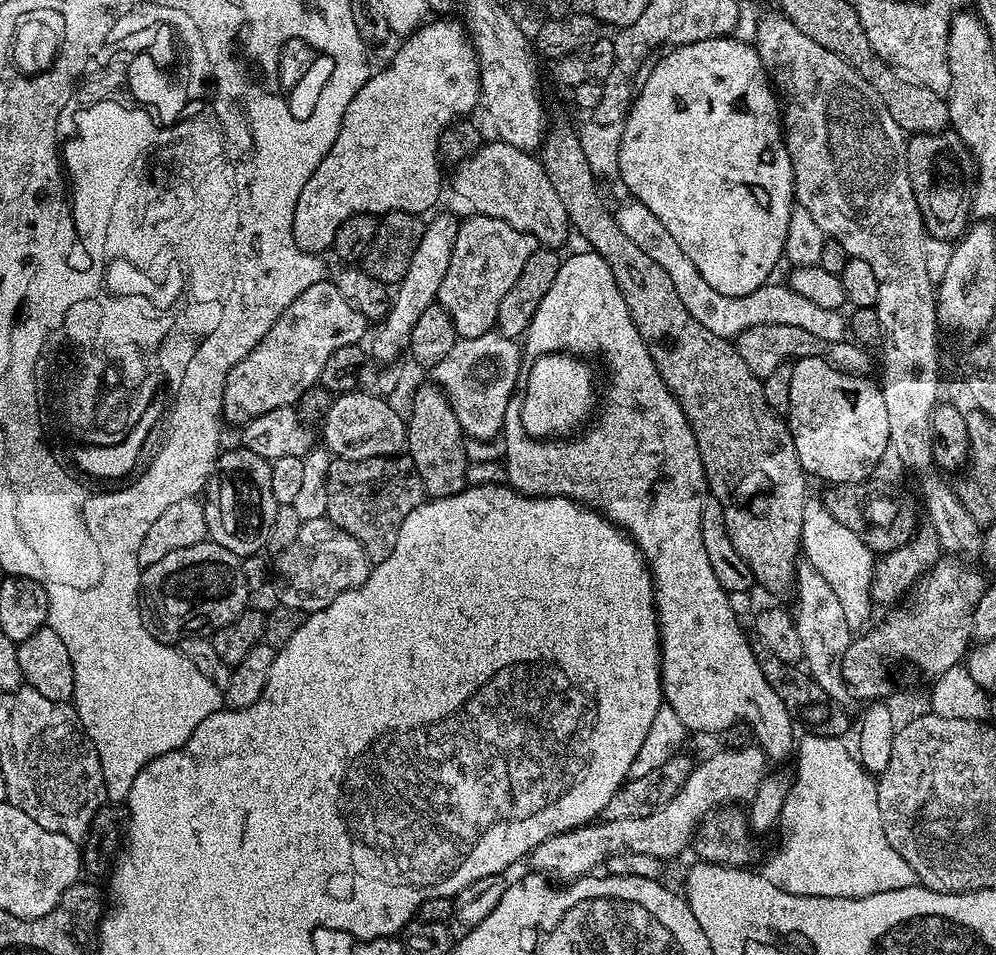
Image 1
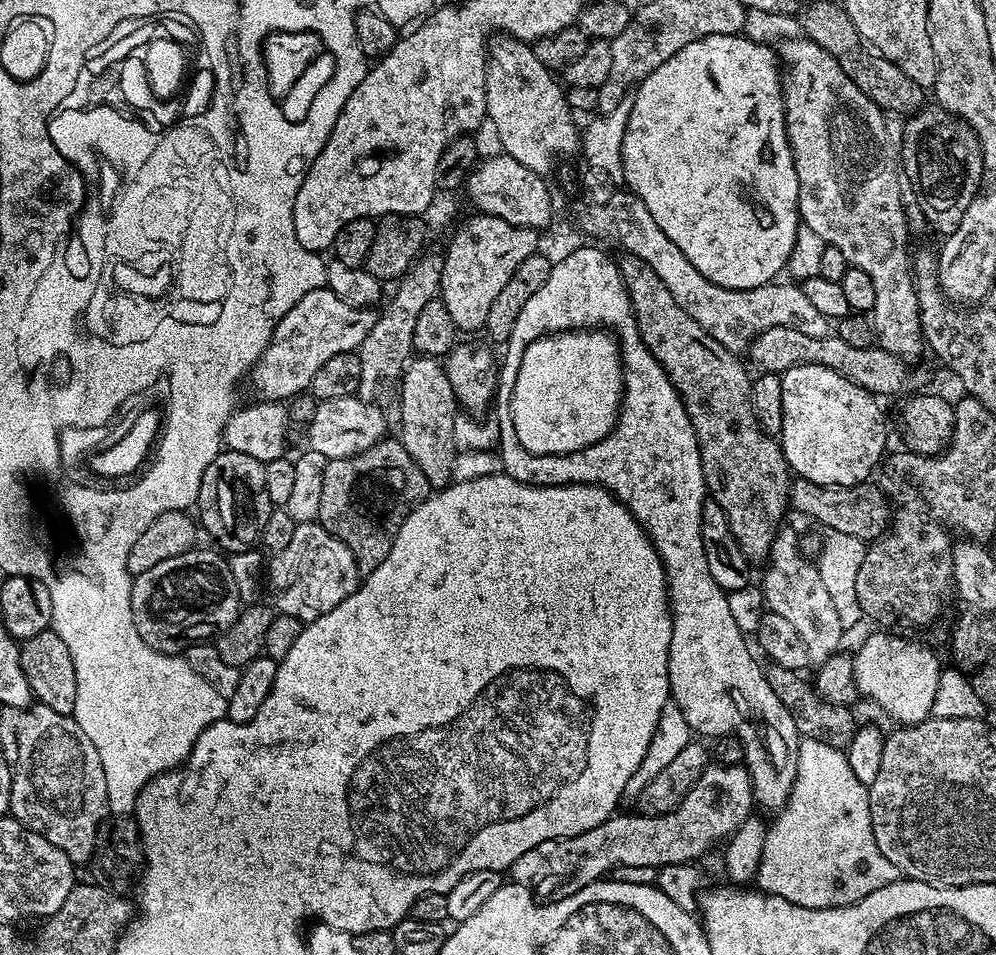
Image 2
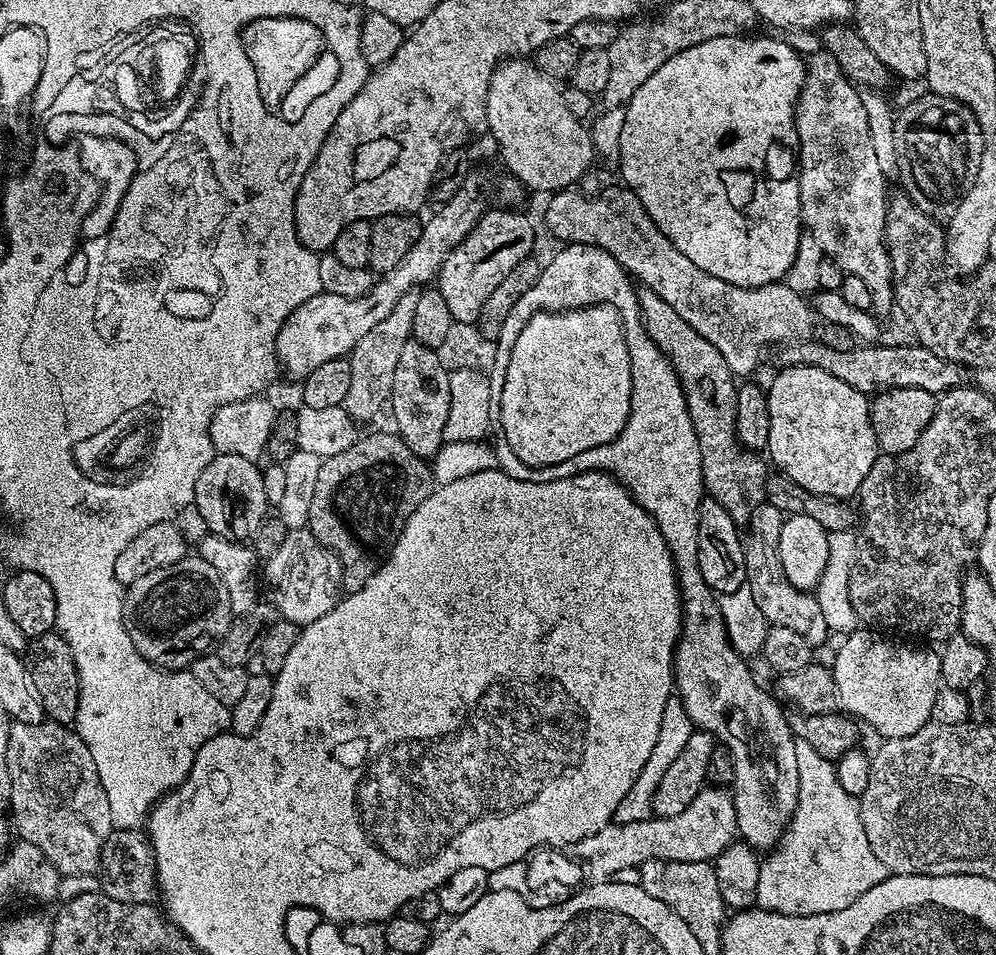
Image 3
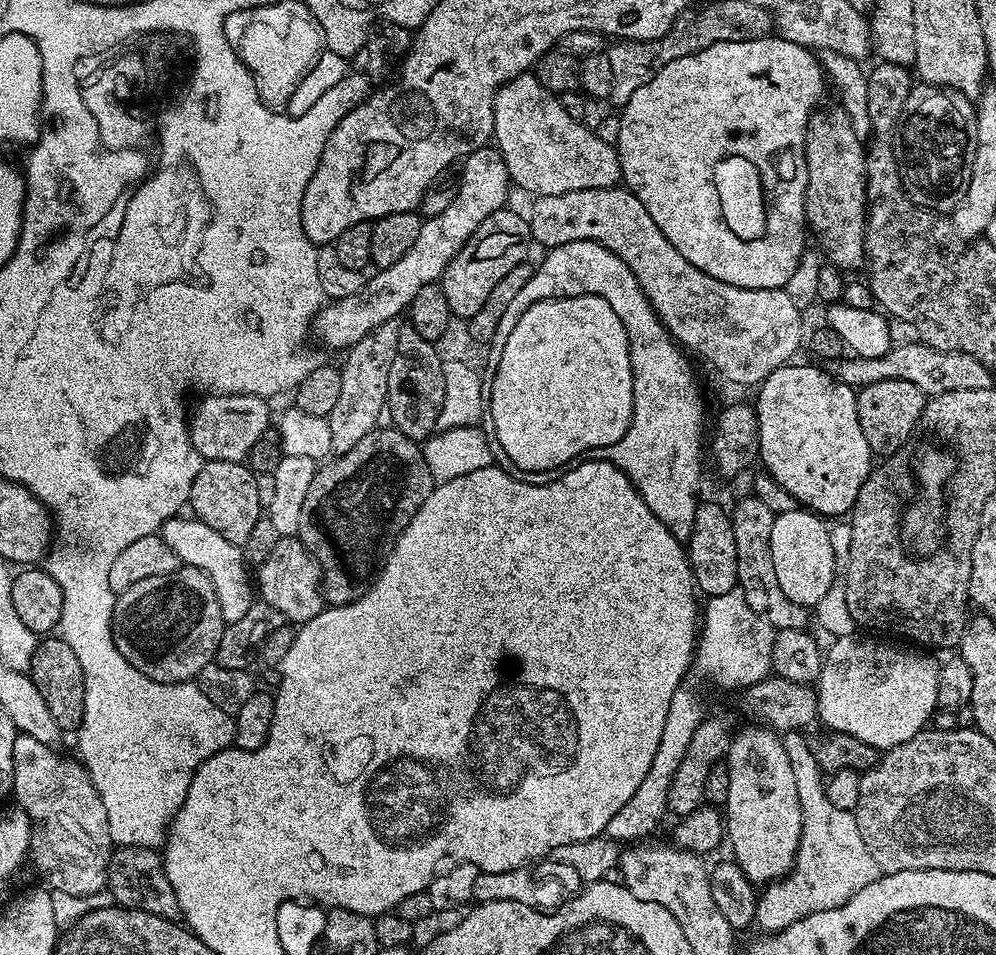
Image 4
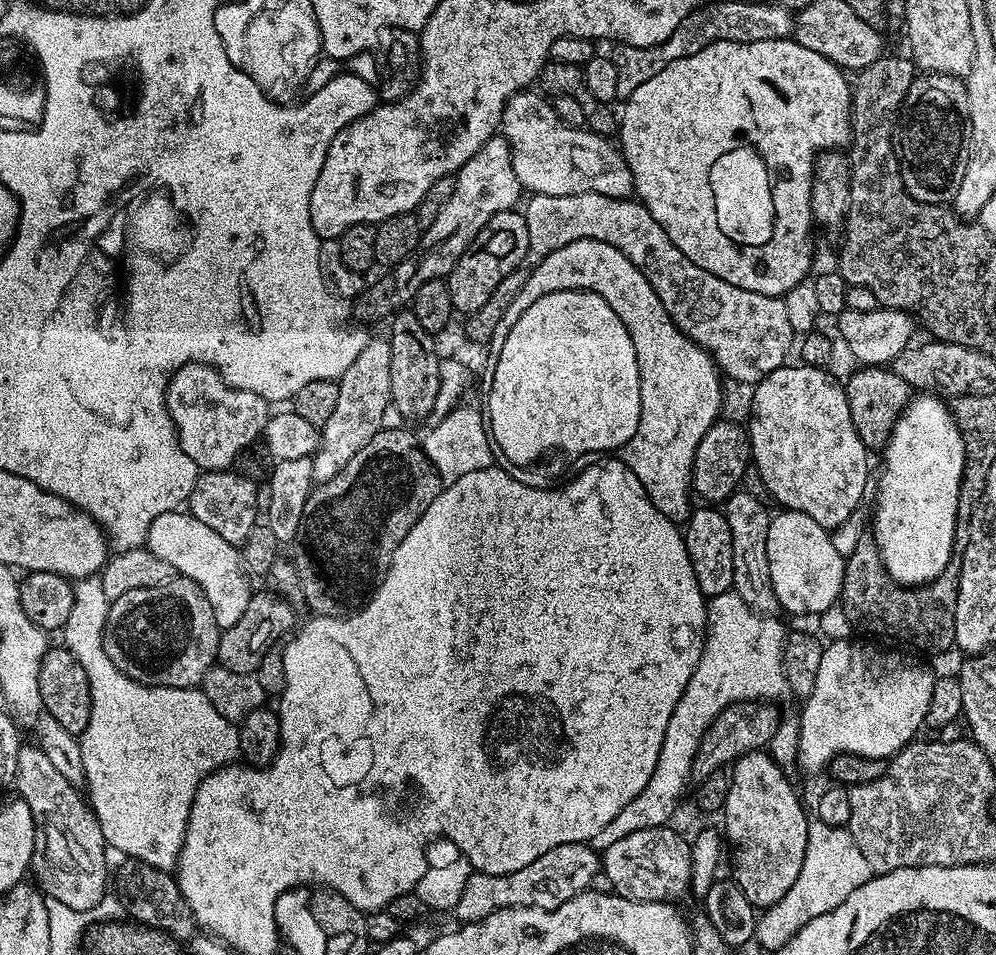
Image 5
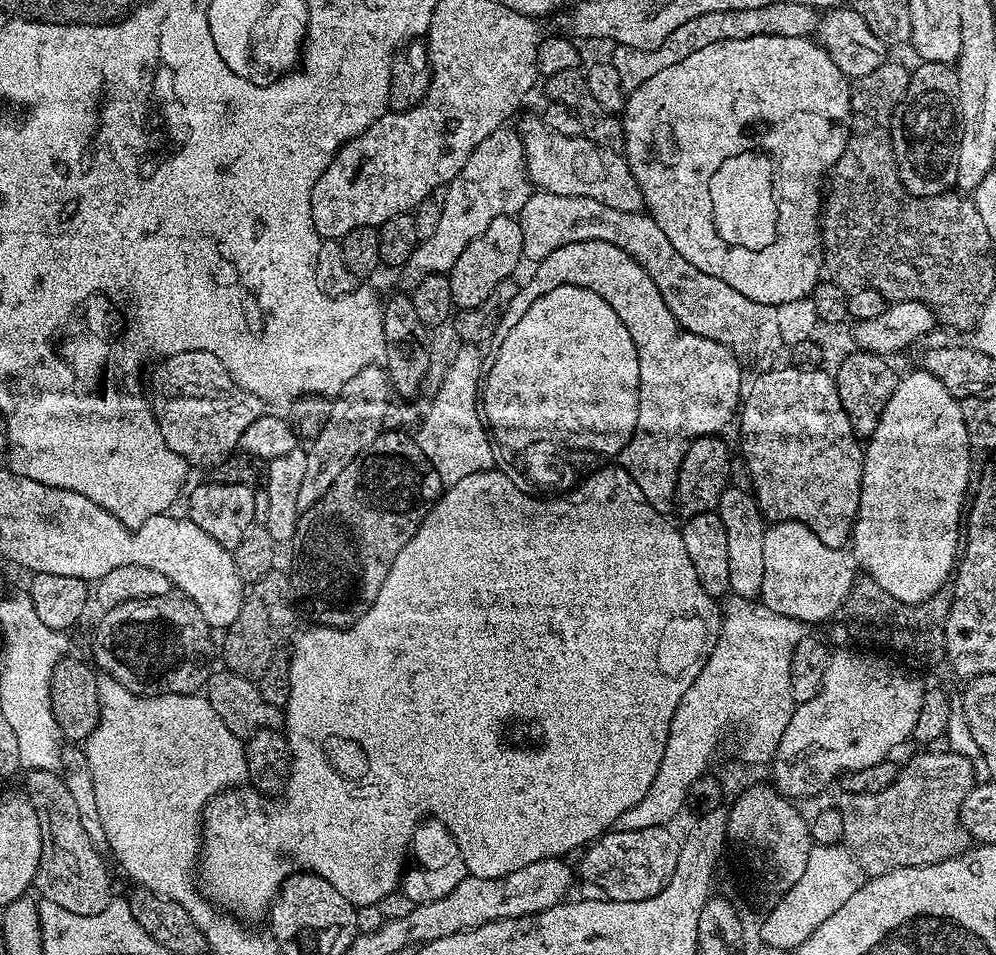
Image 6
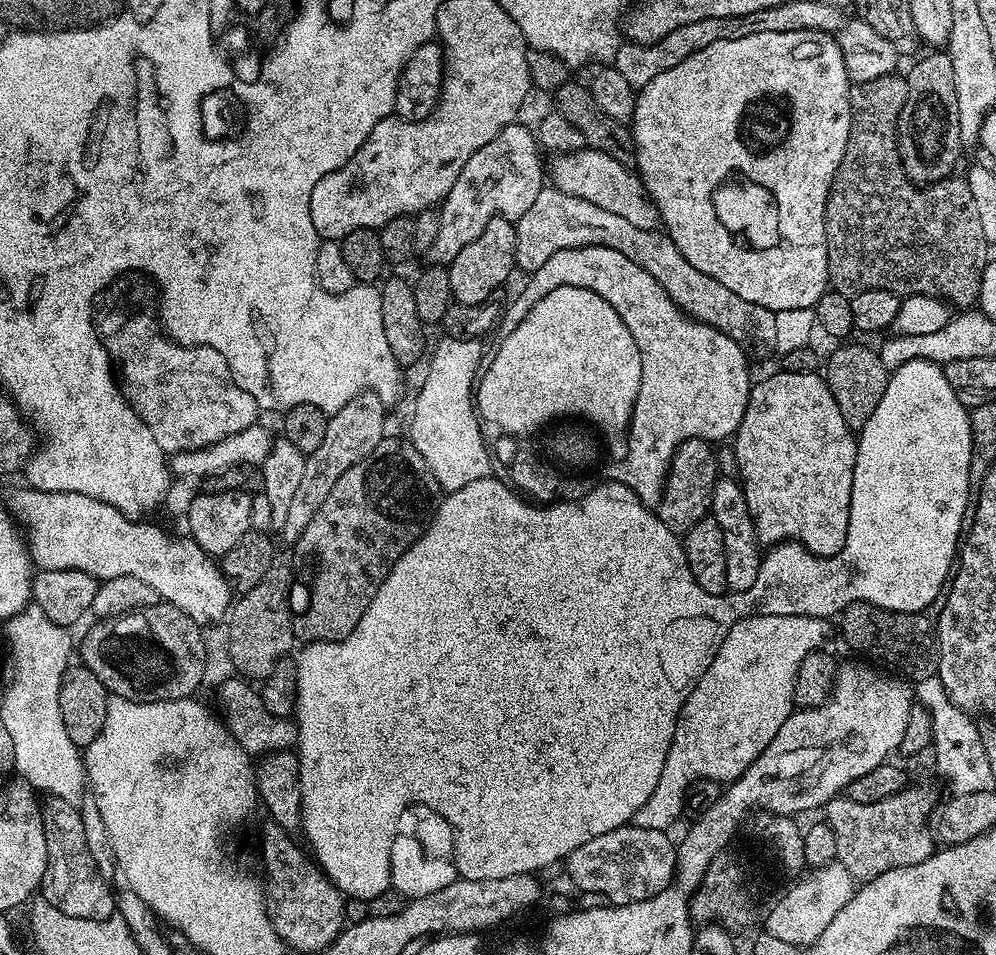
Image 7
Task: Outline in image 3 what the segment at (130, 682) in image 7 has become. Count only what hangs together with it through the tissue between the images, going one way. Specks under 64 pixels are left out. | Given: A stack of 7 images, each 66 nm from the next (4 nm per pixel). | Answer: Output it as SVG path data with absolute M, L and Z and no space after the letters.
M199 554L186 555L162 570L150 570L146 578L127 585L124 594L124 625L138 654L165 670L187 669L199 656L211 653L233 619L222 574Z

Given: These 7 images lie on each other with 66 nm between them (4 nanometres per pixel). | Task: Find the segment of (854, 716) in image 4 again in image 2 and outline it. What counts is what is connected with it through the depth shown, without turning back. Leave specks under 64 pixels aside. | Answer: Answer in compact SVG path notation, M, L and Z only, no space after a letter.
M876 630L860 644L856 657L851 657L853 678L861 697L869 696L880 708L885 708L901 725L921 724L932 716L934 694L942 671L940 660L924 645L904 636L891 636L888 630Z

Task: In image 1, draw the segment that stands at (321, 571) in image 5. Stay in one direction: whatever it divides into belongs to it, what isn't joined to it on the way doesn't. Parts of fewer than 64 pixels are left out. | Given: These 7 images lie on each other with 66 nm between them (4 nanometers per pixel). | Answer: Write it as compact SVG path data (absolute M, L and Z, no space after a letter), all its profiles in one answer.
M407 454L365 460L336 458L326 478L326 519L346 530L346 534L358 538L373 565L390 558L390 550L394 550L394 542L398 542L398 530L406 514L423 504L425 499L422 478L418 478L418 470Z

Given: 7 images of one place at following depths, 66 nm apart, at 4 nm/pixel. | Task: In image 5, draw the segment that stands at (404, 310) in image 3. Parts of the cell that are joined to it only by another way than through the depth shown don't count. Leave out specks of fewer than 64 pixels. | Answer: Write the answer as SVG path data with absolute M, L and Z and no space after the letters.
M376 338L369 339L368 344L354 358L350 365L350 370L342 374L338 381L340 389L338 390L338 406L334 406L334 414L318 432L318 443L316 452L311 456L312 479L316 484L325 484L374 434L378 434L380 429L385 427L386 420L384 415L390 412L392 395L390 394L390 346L387 339Z

